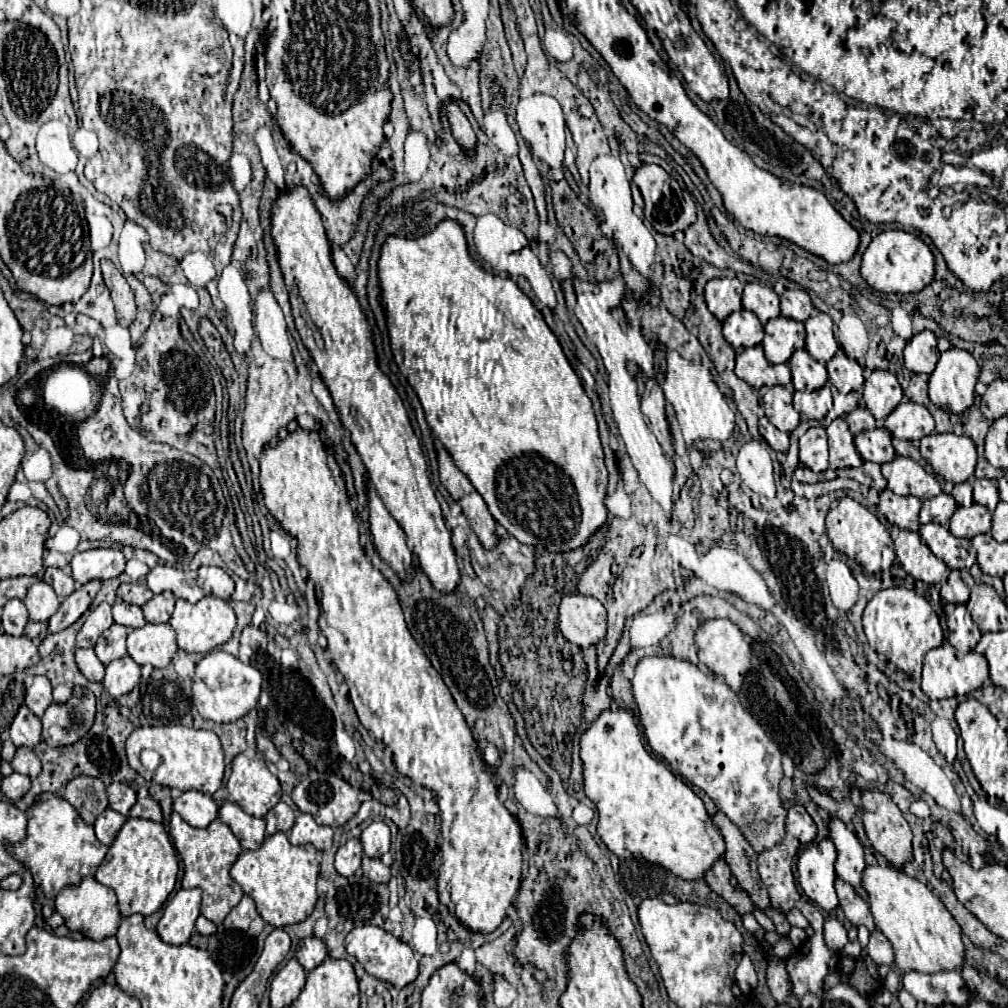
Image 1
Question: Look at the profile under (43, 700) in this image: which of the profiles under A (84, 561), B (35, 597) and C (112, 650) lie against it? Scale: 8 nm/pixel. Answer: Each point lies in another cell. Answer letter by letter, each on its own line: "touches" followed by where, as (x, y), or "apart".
A: apart
B: apart
C: apart

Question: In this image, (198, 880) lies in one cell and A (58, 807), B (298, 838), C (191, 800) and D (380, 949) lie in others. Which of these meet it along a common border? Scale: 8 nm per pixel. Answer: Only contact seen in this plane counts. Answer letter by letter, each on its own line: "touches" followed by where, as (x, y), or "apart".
A: apart
B: apart
C: touches (189, 824)
D: apart

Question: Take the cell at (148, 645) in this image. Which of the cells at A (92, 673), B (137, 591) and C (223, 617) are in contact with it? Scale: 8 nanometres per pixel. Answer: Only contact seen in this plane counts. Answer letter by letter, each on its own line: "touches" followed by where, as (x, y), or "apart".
A: apart
B: apart
C: touches (174, 632)

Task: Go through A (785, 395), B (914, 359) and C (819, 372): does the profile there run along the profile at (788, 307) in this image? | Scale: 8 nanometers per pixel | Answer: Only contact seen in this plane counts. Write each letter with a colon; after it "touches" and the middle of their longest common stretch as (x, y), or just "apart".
A: apart
B: apart
C: apart

